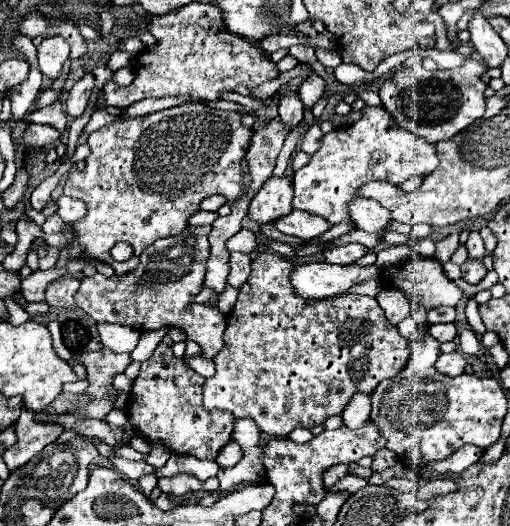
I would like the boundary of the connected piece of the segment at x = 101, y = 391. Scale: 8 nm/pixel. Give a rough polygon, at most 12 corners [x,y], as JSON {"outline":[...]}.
{"outline":[[108,348],[88,352],[86,394],[80,418],[102,420],[112,410],[112,376],[130,364]]}

